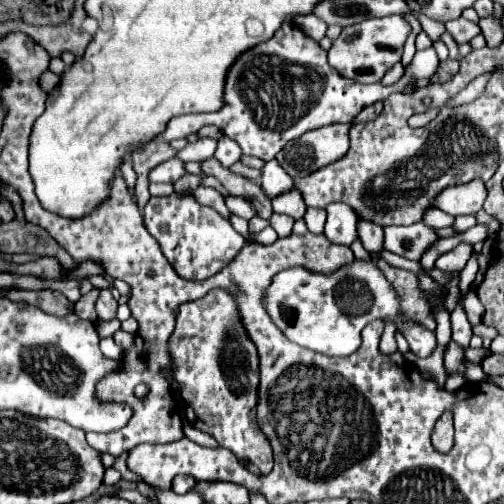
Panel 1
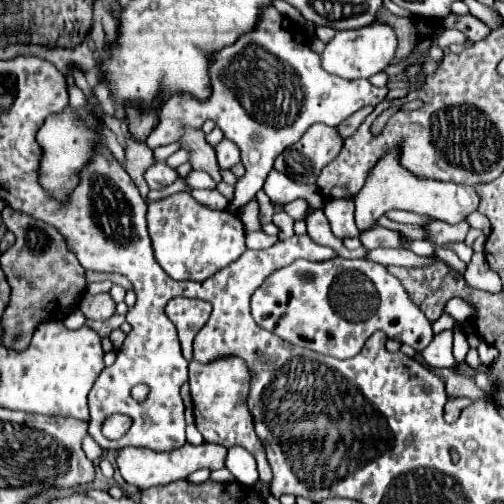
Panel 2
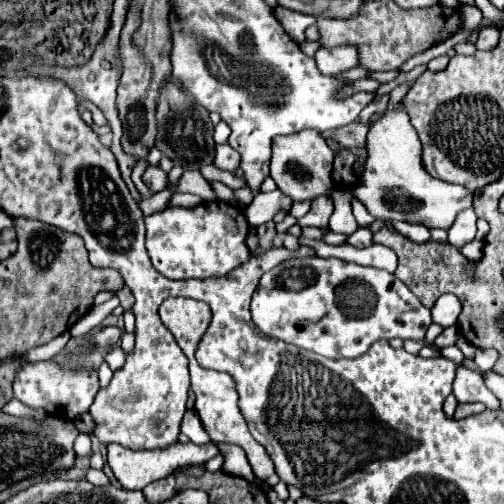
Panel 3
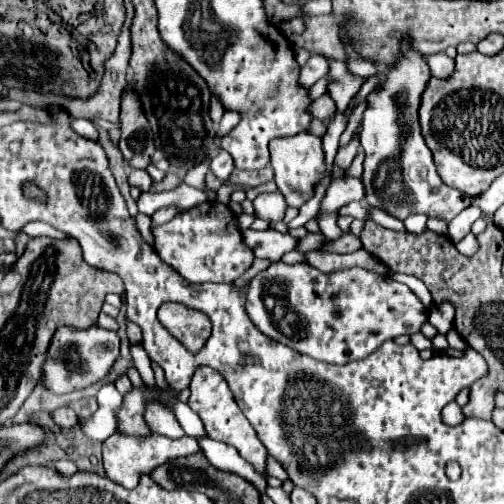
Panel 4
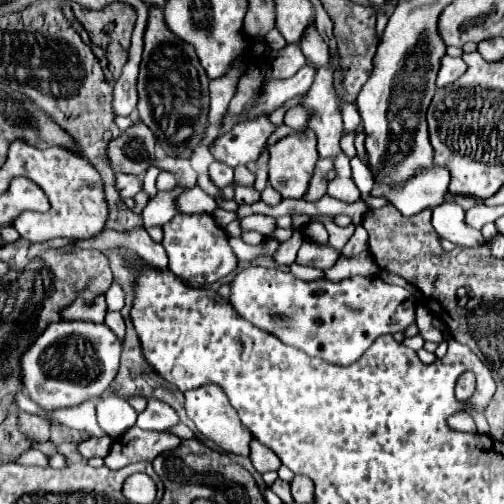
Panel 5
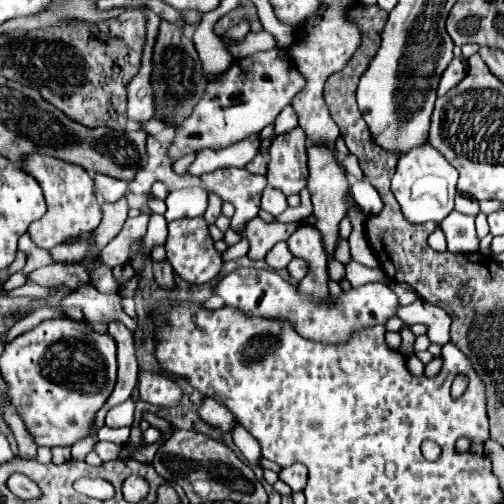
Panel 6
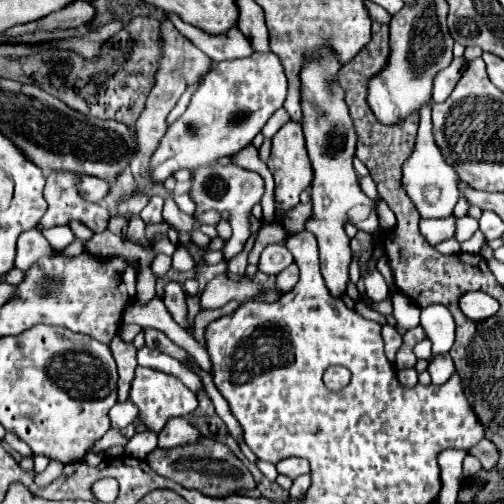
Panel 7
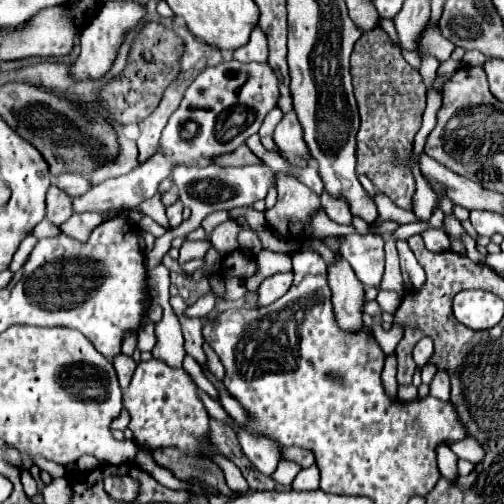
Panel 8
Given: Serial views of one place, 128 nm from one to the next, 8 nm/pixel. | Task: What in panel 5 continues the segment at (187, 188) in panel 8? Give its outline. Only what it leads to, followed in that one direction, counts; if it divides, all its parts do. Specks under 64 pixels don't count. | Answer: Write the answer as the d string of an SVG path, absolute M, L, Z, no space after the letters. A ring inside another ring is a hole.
M214 160L214 162L210 164L210 178L212 178L212 182L214 182L216 186L220 186L220 188L228 186L228 184L232 182L232 176L234 176L232 168L228 168L224 162ZM249 186L249 189L245 189L245 193L235 193L234 199L238 204L252 204L260 200L260 192L254 186Z

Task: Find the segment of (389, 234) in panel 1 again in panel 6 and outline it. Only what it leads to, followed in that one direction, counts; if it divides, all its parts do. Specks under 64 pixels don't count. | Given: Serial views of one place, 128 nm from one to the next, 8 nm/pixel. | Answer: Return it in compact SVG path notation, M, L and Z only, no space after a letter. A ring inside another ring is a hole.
M296 256L296 258L292 258L290 264L288 264L288 272L290 272L290 276L292 276L296 282L300 282L300 280L308 274L308 262ZM330 258L328 264L326 264L326 270L328 270L328 276L336 282L340 282L340 278L344 276L344 266L336 260L336 258Z

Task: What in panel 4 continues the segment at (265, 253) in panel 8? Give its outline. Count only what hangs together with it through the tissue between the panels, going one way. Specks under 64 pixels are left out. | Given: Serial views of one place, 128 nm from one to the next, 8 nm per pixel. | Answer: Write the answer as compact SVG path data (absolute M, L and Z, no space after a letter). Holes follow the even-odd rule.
M314 232L314 234L308 234L306 238L302 238L298 242L298 248L296 250L308 252L308 250L320 249L326 241L327 239L322 234Z

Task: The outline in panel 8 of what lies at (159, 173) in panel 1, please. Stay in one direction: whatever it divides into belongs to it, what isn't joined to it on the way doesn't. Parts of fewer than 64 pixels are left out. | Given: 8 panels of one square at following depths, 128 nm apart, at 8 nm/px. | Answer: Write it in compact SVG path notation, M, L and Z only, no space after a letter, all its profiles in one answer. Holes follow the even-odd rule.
M60 174L56 178L56 184L60 188L64 188L64 192L68 192L72 198L86 194L92 188L90 180L84 178L84 176L80 176L80 174Z

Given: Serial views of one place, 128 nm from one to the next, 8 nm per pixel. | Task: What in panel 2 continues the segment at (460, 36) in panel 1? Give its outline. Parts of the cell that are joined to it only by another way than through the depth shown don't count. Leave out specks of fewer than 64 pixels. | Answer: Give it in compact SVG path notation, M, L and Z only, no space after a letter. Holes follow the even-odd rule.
M450 14L448 18L442 20L442 24L444 24L444 28L456 28L456 30L464 32L472 42L482 40L490 32L490 28L484 22L480 22L476 16L472 16L472 14L466 14L466 16Z

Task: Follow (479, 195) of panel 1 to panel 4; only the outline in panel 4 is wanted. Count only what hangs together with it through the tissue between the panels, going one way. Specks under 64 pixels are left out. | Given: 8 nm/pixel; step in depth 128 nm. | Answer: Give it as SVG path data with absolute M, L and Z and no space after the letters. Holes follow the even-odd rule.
M404 42L402 60L388 74L382 90L368 94L368 108L364 112L360 132L360 144L366 152L362 184L368 206L380 208L398 220L412 214L424 214L428 218L450 222L456 214L472 204L472 198L440 180L432 162L432 152L420 134L418 106L428 78L430 70L426 58L408 48Z

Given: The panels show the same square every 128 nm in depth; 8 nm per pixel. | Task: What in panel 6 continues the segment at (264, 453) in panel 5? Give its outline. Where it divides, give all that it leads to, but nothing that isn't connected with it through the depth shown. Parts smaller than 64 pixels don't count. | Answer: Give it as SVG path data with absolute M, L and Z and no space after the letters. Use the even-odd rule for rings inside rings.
M236 426L232 430L232 438L234 438L234 444L240 448L240 452L246 456L246 460L254 466L260 466L260 460L262 460L260 442L256 438L252 438L242 426Z

